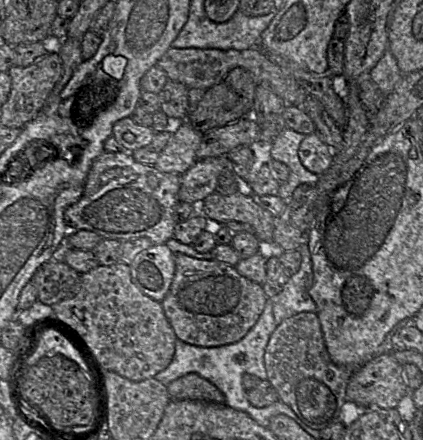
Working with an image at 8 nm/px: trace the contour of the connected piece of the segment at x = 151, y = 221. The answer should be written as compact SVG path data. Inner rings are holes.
M103 152L92 162L81 198L65 210L65 223L70 231L92 231L107 240L145 237L150 239L153 245L164 245L174 238L174 229L179 223L177 206L180 203L180 175L164 173L154 166L139 163L129 154Z

